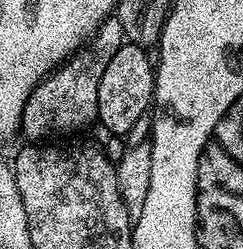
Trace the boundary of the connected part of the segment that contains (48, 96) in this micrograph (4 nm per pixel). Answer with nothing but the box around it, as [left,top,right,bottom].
[20,30,126,142]

